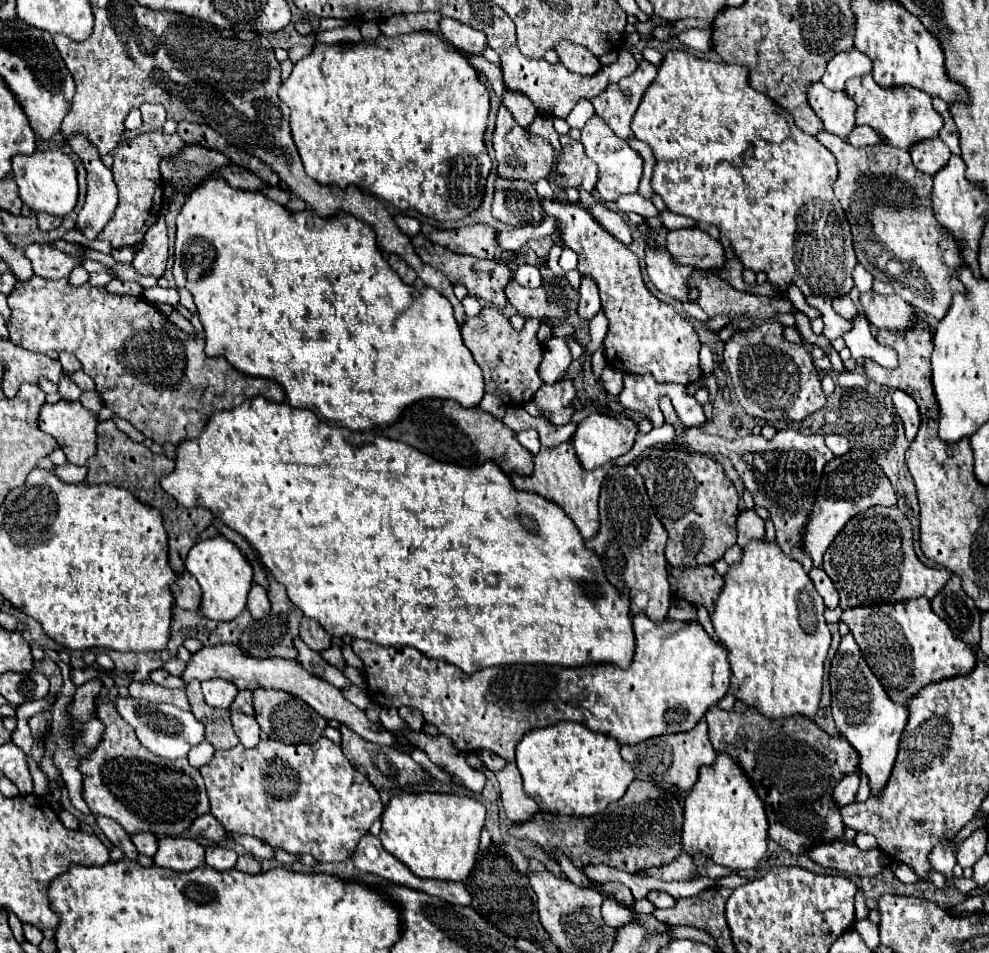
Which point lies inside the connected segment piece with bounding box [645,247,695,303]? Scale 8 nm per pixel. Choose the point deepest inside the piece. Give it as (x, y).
(672, 278)

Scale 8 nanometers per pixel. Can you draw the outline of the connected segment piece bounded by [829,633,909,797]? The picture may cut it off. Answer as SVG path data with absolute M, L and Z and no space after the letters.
M847 633L841 639L841 645L831 661L831 713L835 719L837 729L841 735L851 743L851 747L859 755L859 771L867 775L871 795L881 797L881 791L891 775L897 749L899 749L899 737L907 725L909 711L903 705L893 703L885 689L881 689L881 683L871 673L869 665L865 663L855 639L851 633Z

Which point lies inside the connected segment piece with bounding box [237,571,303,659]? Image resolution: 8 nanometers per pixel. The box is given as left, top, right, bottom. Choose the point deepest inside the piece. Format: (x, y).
(273, 637)

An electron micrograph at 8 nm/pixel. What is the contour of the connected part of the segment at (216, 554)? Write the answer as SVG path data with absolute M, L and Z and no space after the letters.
M217 535L213 539L195 543L185 557L185 567L201 585L199 613L203 617L213 621L231 621L245 609L245 599L253 585L253 569L245 555L231 541Z

